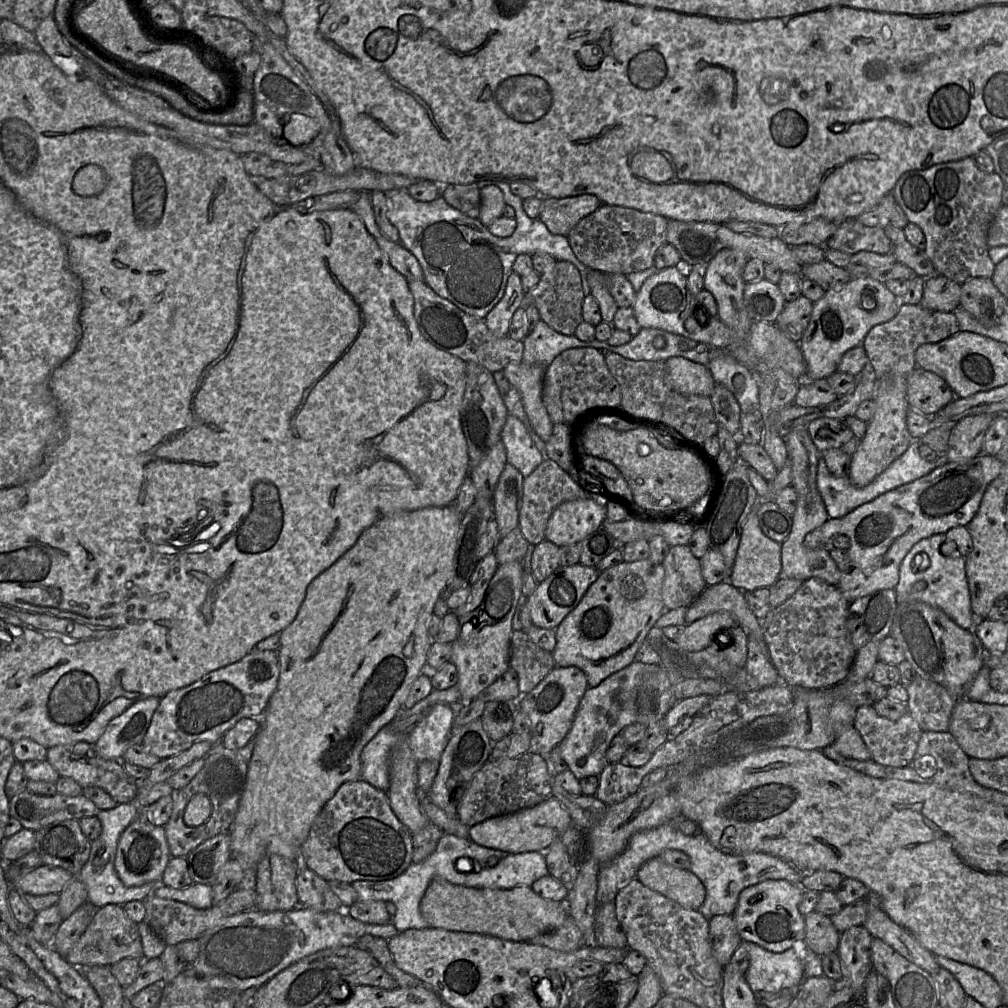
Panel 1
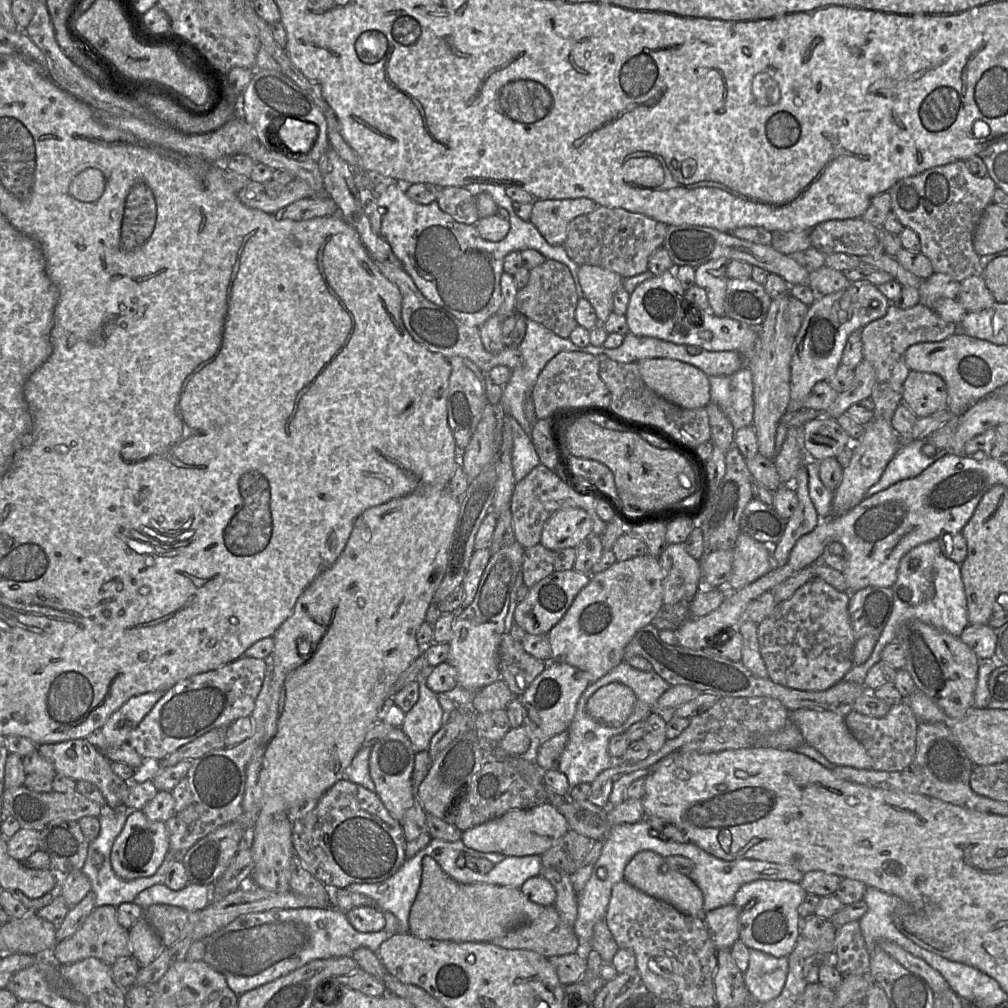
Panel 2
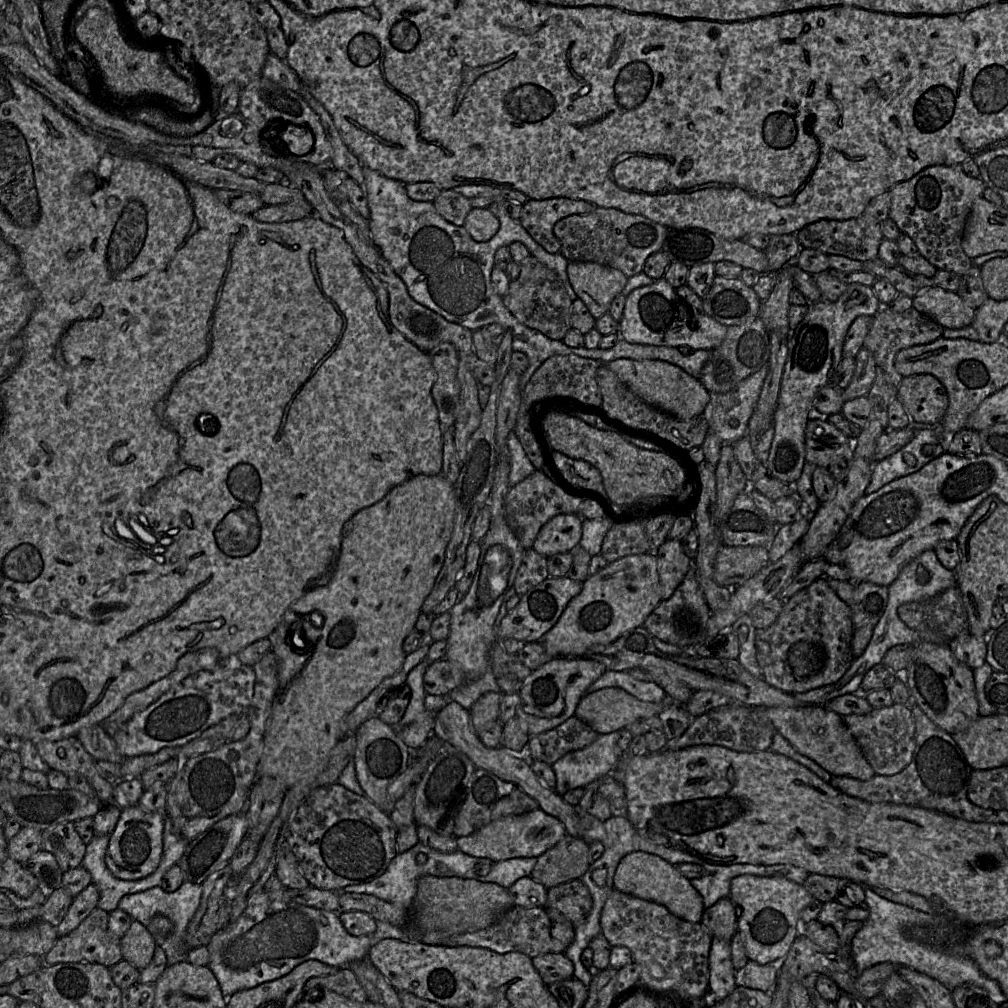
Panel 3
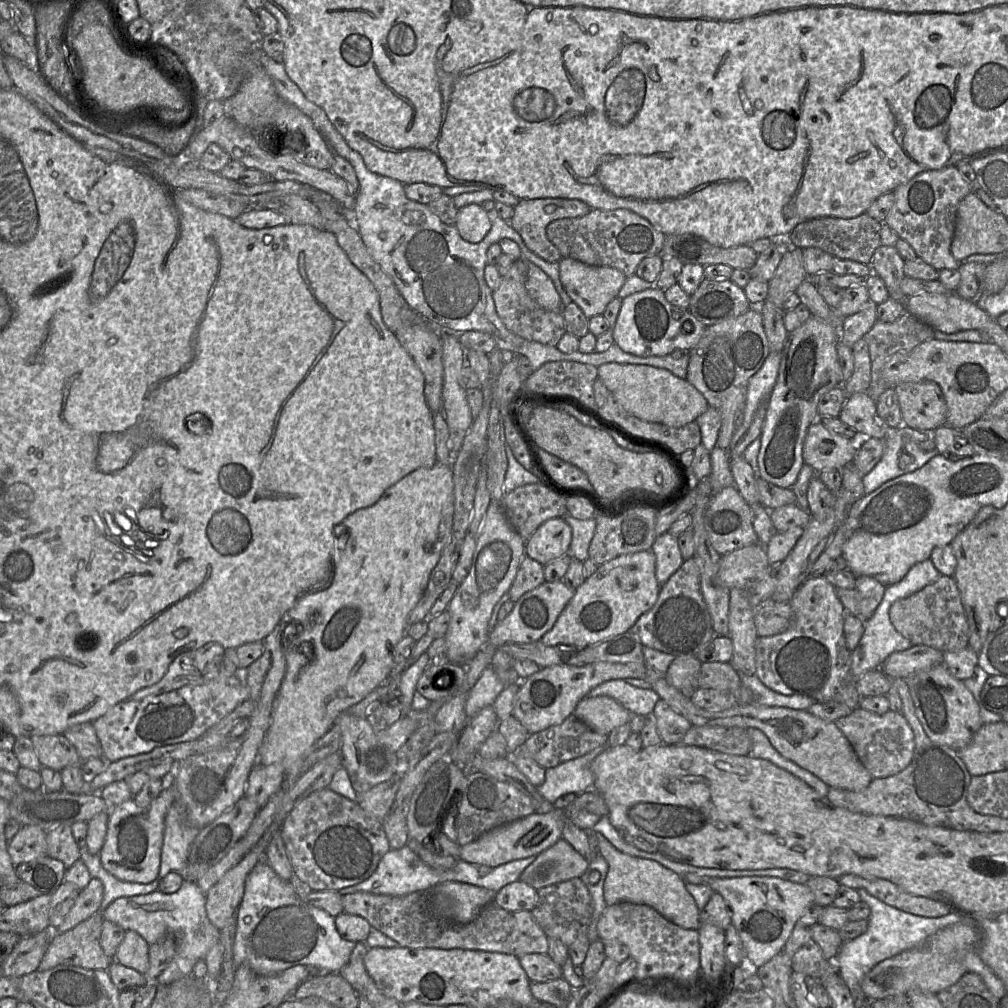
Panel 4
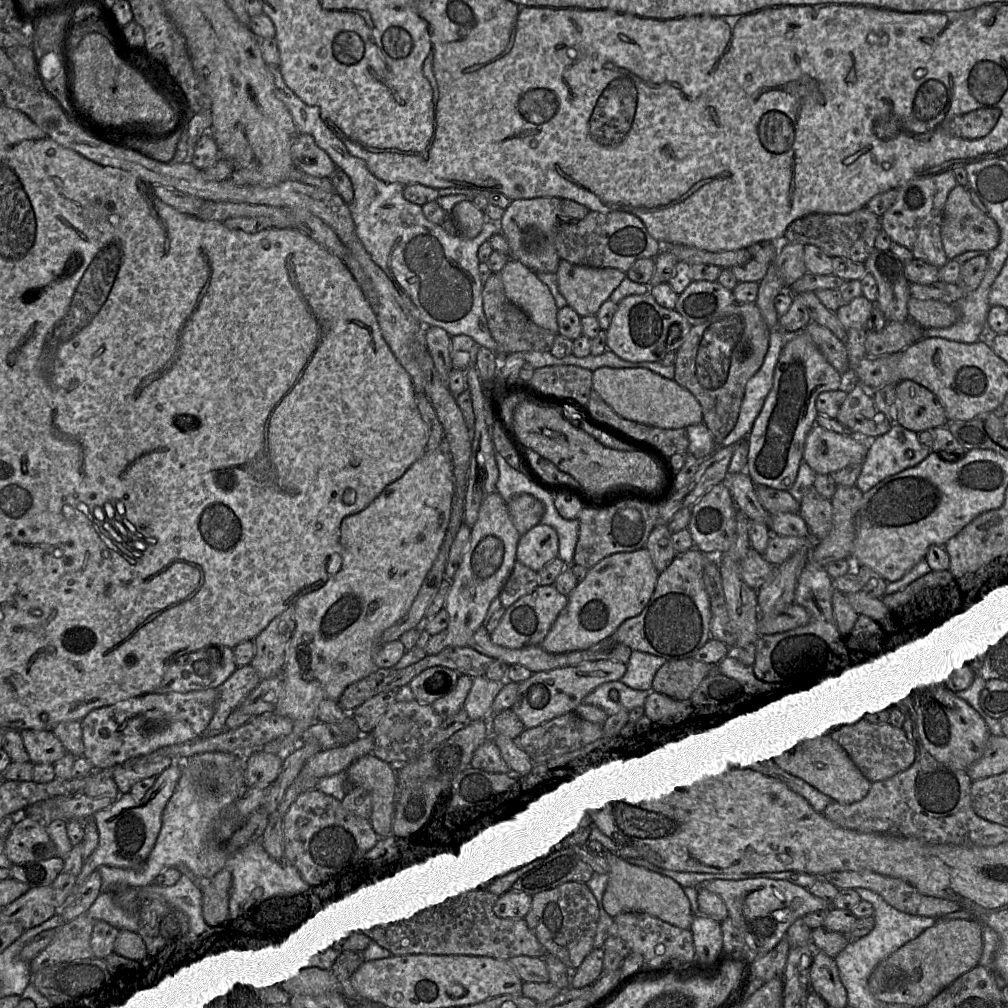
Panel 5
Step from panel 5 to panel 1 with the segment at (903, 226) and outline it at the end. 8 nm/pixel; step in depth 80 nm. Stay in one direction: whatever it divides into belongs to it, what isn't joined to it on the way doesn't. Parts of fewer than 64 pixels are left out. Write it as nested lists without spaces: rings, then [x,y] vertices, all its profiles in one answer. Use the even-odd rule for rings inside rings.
[[[972,157],[958,161],[944,162],[924,170],[911,170],[904,173],[892,190],[895,202],[901,207],[910,223],[916,224],[924,233],[925,254],[931,260],[936,273],[963,284],[973,277],[992,277],[995,264],[989,257],[987,244],[988,229],[1003,205],[1002,193],[1005,184],[1001,177],[980,171]]]

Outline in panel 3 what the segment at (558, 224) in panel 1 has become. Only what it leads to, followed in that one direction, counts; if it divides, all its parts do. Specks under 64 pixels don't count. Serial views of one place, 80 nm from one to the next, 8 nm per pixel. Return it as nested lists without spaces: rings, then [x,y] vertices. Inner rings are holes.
[[[566,197],[529,199],[522,207],[519,222],[548,253],[558,254],[561,251],[561,243],[553,233],[554,225],[570,215],[587,215],[595,207],[585,200]]]

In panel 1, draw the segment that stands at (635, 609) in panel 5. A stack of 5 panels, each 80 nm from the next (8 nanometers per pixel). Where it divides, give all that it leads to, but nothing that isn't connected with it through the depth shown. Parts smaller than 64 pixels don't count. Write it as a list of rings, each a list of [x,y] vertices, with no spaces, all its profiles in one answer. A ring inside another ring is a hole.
[[[650,559],[634,562],[620,562],[598,575],[589,586],[578,605],[569,612],[555,629],[556,645],[552,651],[558,667],[575,666],[581,669],[590,688],[600,684],[611,674],[621,670],[634,661],[637,650],[644,642],[649,630],[665,611],[662,601],[662,582],[664,569]]]

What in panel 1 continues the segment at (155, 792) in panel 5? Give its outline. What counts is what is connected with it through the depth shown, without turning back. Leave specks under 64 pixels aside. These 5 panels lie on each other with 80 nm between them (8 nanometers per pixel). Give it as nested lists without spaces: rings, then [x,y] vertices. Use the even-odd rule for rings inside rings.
[[[137,817],[119,838],[114,866],[119,878],[126,886],[141,886],[148,882],[161,880],[171,857],[165,828],[152,825]]]

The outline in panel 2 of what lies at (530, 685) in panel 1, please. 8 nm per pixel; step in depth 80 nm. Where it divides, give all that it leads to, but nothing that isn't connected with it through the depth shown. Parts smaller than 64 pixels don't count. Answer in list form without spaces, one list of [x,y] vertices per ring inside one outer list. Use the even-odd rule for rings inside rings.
[[[510,633],[503,634],[499,646],[500,679],[515,696],[520,697],[546,665],[546,661],[528,654]]]

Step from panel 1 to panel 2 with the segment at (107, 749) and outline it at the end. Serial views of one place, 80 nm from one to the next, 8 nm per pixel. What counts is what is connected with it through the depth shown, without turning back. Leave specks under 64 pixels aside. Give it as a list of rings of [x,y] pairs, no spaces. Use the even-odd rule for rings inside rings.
[[[157,690],[133,696],[113,713],[101,728],[106,748],[114,748],[127,743],[131,732],[163,697],[164,693],[164,691]]]

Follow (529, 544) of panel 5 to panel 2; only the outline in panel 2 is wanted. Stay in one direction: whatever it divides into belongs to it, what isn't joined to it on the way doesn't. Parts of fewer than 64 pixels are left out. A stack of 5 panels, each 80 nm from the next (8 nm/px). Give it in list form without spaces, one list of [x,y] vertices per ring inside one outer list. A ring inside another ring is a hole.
[[[579,508],[557,510],[545,522],[539,544],[553,552],[576,548],[593,532],[594,516]]]

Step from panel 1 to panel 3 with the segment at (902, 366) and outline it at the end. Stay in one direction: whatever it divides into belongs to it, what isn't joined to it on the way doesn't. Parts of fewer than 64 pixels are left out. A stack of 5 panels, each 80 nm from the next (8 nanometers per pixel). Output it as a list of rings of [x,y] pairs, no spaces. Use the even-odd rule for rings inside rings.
[[[882,307],[874,316],[864,339],[864,346],[872,353],[875,360],[875,380],[867,395],[871,403],[871,413],[868,424],[854,441],[851,461],[857,458],[872,460],[877,439],[889,430],[888,408],[890,403],[897,398],[898,388],[903,379],[894,365],[898,352],[912,346],[931,343],[941,338],[943,332],[944,328],[941,325],[913,307],[901,313],[894,312],[889,307]]]

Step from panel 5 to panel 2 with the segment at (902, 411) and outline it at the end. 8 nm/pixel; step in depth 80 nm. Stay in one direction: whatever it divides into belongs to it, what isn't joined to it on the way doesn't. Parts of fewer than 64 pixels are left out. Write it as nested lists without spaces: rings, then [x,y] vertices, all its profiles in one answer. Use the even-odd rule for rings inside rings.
[[[911,371],[903,385],[902,401],[918,418],[929,417],[947,409],[947,385],[937,374]]]

